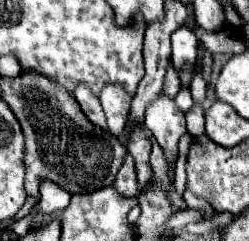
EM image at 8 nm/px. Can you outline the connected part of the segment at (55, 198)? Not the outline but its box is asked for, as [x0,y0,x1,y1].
[33,179,71,213]

